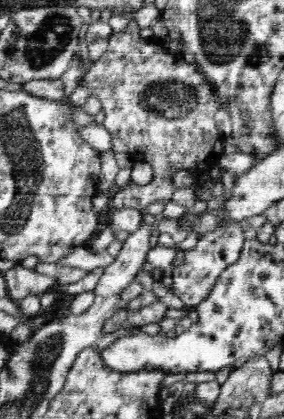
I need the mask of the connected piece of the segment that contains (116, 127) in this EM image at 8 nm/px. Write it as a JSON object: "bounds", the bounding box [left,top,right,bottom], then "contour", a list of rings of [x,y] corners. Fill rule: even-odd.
{"bounds":[68,19,224,211],"contour":[[[132,19],[125,29],[122,28],[120,32],[110,35],[108,50],[97,61],[91,61],[87,73],[83,73],[82,70],[80,84],[68,98],[73,106],[82,106],[88,96],[98,97],[105,112],[105,127],[110,133],[113,148],[132,154],[142,154],[145,160],[152,164],[154,171],[150,183],[143,187],[122,187],[118,192],[111,194],[110,206],[116,210],[135,208],[140,211],[154,202],[168,203],[175,190],[172,176],[179,173],[187,175],[200,164],[212,162],[219,153],[220,142],[224,139],[220,130],[216,129],[214,121],[214,114],[219,107],[218,97],[204,73],[185,55],[174,56],[166,52],[162,45],[148,44],[148,41],[140,37],[140,30],[136,21]]]}

